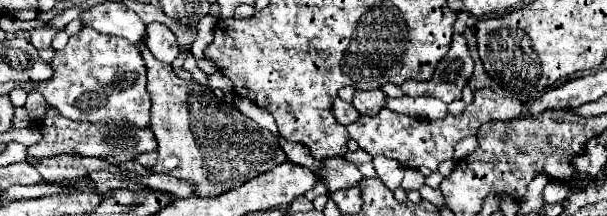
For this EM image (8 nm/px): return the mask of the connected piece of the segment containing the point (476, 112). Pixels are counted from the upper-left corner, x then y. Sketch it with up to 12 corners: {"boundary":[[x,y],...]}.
{"boundary":[[489,88],[461,116],[417,120],[383,108],[347,126],[371,156],[405,168],[453,160],[481,124],[519,118]]}

